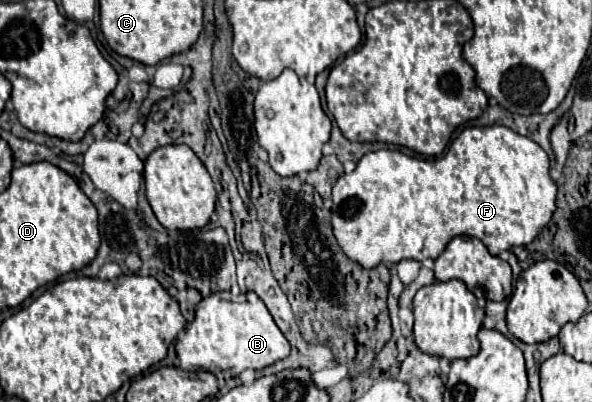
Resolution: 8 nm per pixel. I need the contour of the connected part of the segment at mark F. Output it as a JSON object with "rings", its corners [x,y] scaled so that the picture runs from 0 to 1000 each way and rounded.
{"rings":[[[831,311],[831,316],[787,316],[757,366],[757,376],[740,391],[740,396],[709,396],[709,391],[693,391],[672,371],[649,371],[649,376],[632,376],[632,381],[618,381],[601,420],[595,430],[581,430],[571,440],[564,470],[561,470],[561,565],[564,565],[564,590],[571,600],[571,609],[578,614],[578,624],[601,654],[608,654],[618,669],[635,664],[645,649],[655,654],[672,654],[679,644],[703,644],[703,649],[716,649],[716,644],[736,644],[750,614],[757,609],[757,600],[764,590],[774,585],[794,585],[794,590],[807,590],[831,634],[845,634],[855,619],[865,614],[878,614],[878,609],[892,609],[899,604],[909,580],[926,560],[926,550],[932,545],[932,530],[939,525],[939,485],[943,485],[943,460],[932,450],[929,440],[929,396],[922,386],[922,376],[902,356],[899,346],[865,326],[861,316],[851,311]]]}

